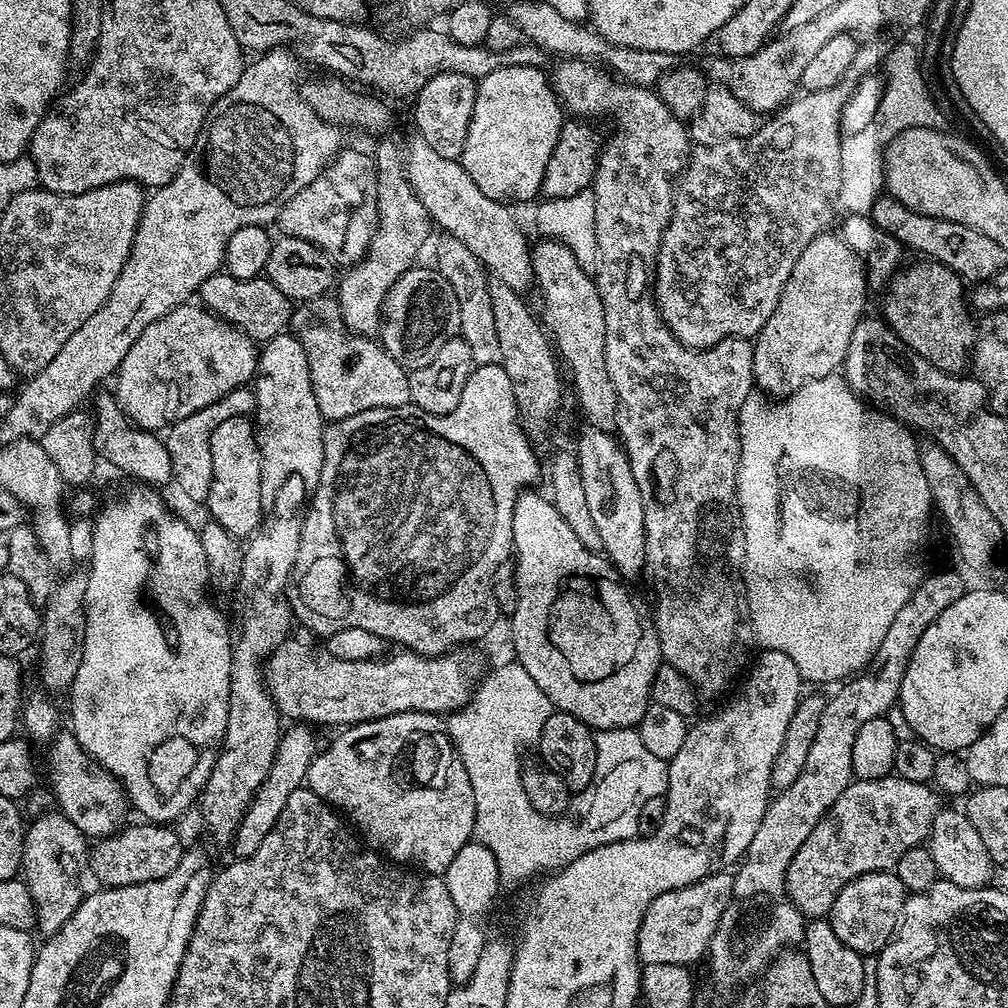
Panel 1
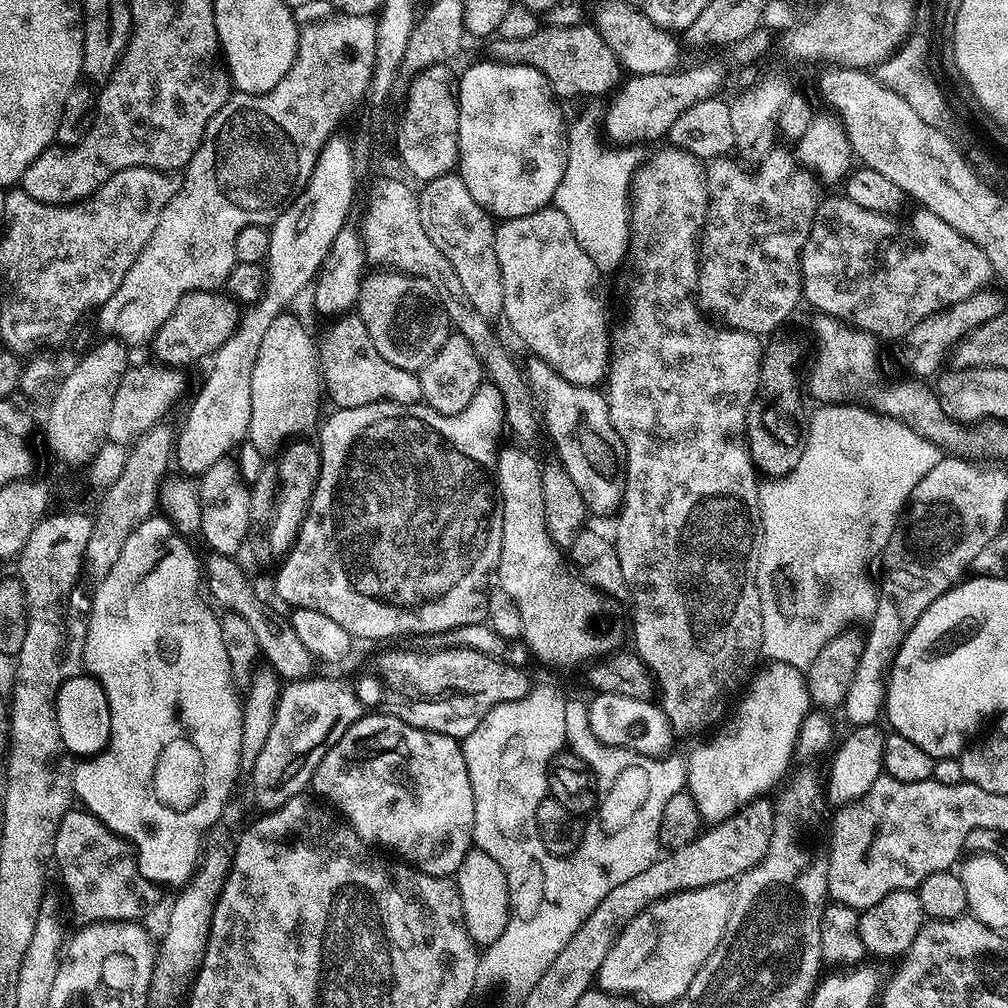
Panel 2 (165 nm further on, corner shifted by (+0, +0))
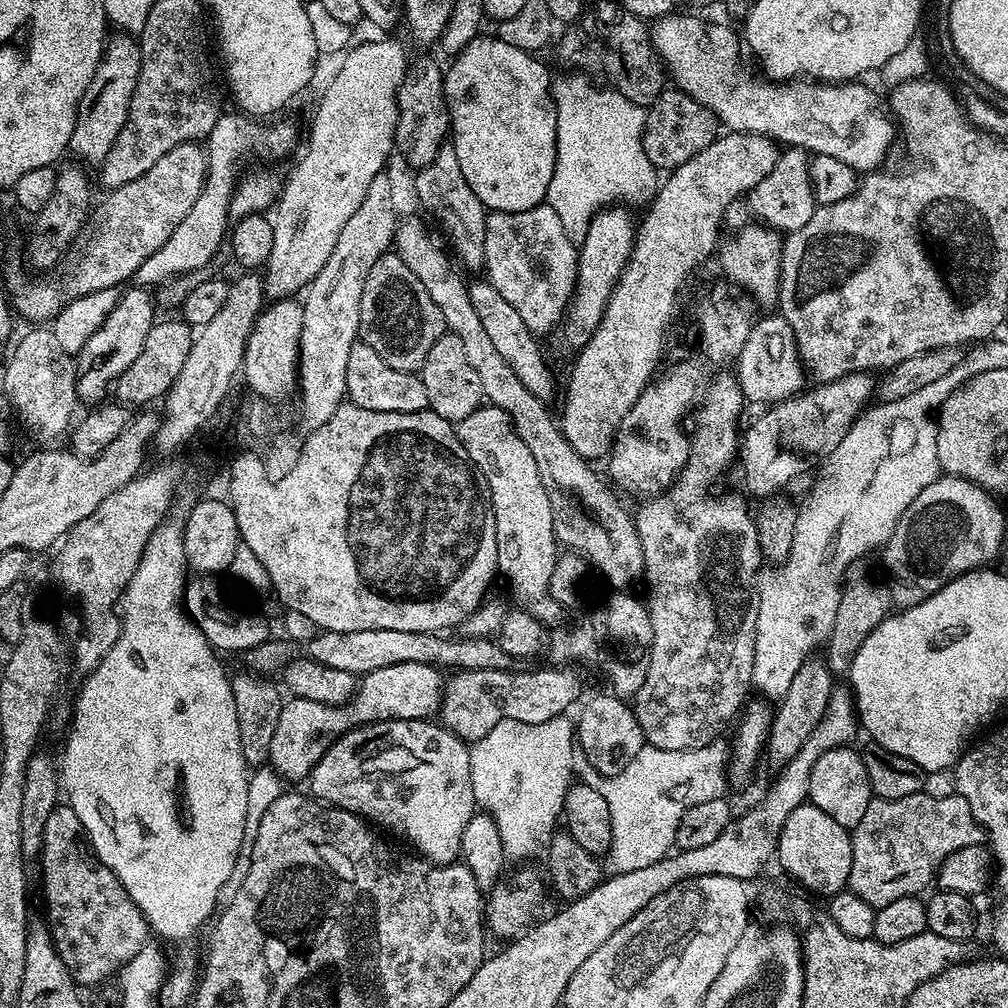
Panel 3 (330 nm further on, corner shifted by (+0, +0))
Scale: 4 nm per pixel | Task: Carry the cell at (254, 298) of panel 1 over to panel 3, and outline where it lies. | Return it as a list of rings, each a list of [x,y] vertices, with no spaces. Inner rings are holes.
[[[183,319],[164,320],[153,323],[150,334],[146,334],[146,342],[142,346],[142,354],[138,354],[138,358],[134,358],[134,362],[130,362],[130,366],[126,366],[126,370],[116,379],[114,385],[114,396],[119,403],[125,406],[133,406],[132,404],[144,404],[140,406],[148,406],[151,400],[159,401],[168,395],[168,392],[174,386],[174,378],[178,378],[179,372],[182,370],[182,362],[186,362],[186,354],[192,345],[193,329],[185,324]]]

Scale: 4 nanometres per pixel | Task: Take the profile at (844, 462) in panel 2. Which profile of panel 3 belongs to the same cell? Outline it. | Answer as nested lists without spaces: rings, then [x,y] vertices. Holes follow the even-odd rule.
[[[980,346],[971,347],[963,355],[963,358],[954,366],[954,370],[950,370],[950,374],[942,374],[942,378],[936,379],[934,382],[922,386],[922,390],[914,390],[914,394],[906,394],[906,398],[898,398],[897,400],[888,400],[877,403],[875,406],[869,407],[861,412],[860,417],[852,424],[852,429],[846,434],[846,438],[842,438],[842,442],[838,442],[838,446],[834,446],[834,450],[823,461],[824,469],[820,472],[820,481],[816,484],[816,489],[812,492],[812,497],[808,500],[808,505],[804,509],[799,509],[796,517],[796,529],[793,534],[793,545],[790,546],[788,557],[779,565],[780,573],[776,576],[776,588],[768,588],[764,593],[759,593],[758,603],[756,604],[756,641],[754,642],[754,670],[752,671],[752,682],[755,691],[765,692],[768,696],[779,698],[786,694],[786,690],[790,687],[790,682],[794,679],[794,674],[798,673],[798,668],[802,666],[809,657],[817,650],[816,647],[823,645],[828,639],[828,635],[832,633],[834,626],[834,614],[838,614],[838,602],[840,601],[840,590],[842,581],[847,573],[848,567],[857,563],[867,552],[883,549],[887,544],[890,534],[894,534],[894,530],[898,526],[898,522],[902,518],[902,514],[910,506],[910,502],[914,502],[914,498],[918,498],[918,494],[922,494],[922,490],[926,490],[926,486],[930,486],[930,482],[934,482],[936,477],[941,475],[942,469],[938,462],[938,434],[936,433],[936,421],[940,408],[946,402],[946,398],[950,398],[950,394],[954,394],[954,390],[958,390],[964,383],[971,380],[972,377],[982,374],[988,370],[988,356],[984,356],[984,351]]]

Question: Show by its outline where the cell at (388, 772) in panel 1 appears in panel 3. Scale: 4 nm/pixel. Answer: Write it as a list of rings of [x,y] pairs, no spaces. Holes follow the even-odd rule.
[[[377,720],[374,724],[359,725],[346,735],[337,738],[336,743],[328,747],[326,754],[322,754],[322,758],[314,766],[311,776],[307,777],[306,784],[312,787],[310,792],[315,799],[331,807],[353,812],[356,816],[367,821],[369,825],[381,824],[385,828],[385,830],[383,829],[385,833],[393,832],[396,836],[405,836],[413,844],[411,847],[421,857],[430,858],[434,864],[451,864],[460,856],[460,835],[462,830],[466,830],[466,822],[470,822],[478,805],[474,798],[474,786],[470,782],[469,745],[456,736],[451,728],[443,727],[439,723],[436,723],[437,725],[432,723],[436,722],[428,720]]]

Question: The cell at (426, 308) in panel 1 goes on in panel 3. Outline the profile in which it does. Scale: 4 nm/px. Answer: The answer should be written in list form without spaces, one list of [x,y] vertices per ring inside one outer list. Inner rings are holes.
[[[389,250],[378,258],[362,290],[359,330],[362,343],[375,350],[386,366],[416,372],[423,366],[426,354],[430,354],[430,346],[438,342],[445,330],[442,310],[434,306],[434,298],[426,294],[426,286],[422,286],[418,274],[395,251]]]

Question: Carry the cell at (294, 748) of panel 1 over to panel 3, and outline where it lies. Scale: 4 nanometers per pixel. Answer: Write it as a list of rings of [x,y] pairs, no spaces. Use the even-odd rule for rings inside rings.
[[[395,663],[394,666],[382,667],[361,677],[349,703],[323,704],[289,699],[278,718],[278,728],[271,739],[267,763],[282,781],[303,781],[311,776],[314,766],[322,754],[326,754],[328,747],[357,725],[374,724],[377,720],[428,720],[435,717],[443,695],[442,676],[439,669],[426,663]]]

